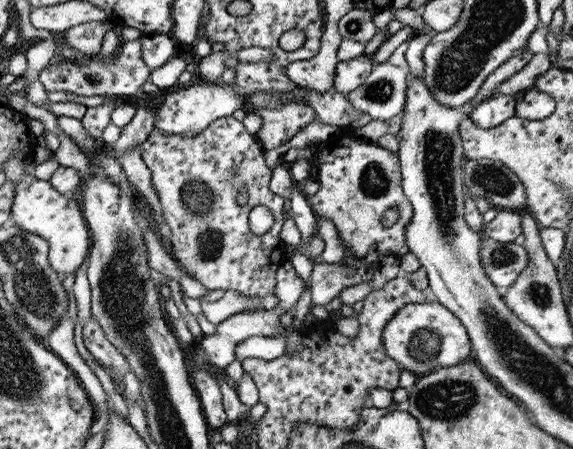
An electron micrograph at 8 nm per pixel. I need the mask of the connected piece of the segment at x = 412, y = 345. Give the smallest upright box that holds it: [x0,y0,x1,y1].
[382,302,470,375]

